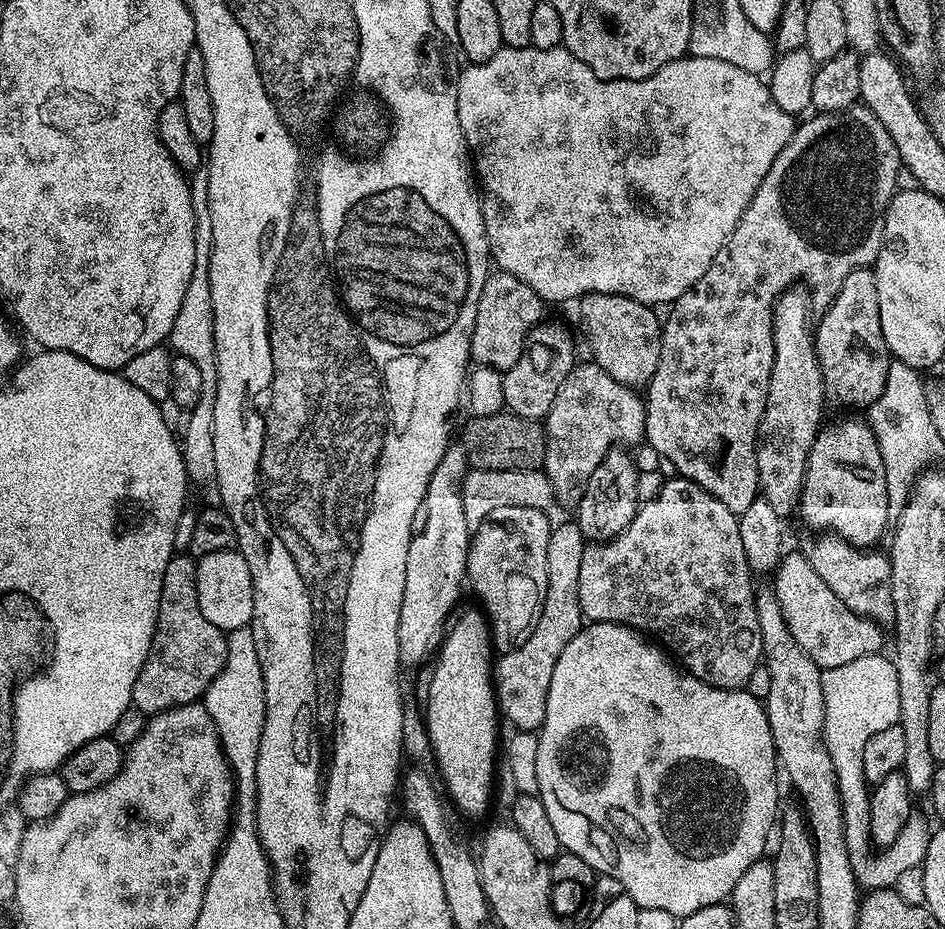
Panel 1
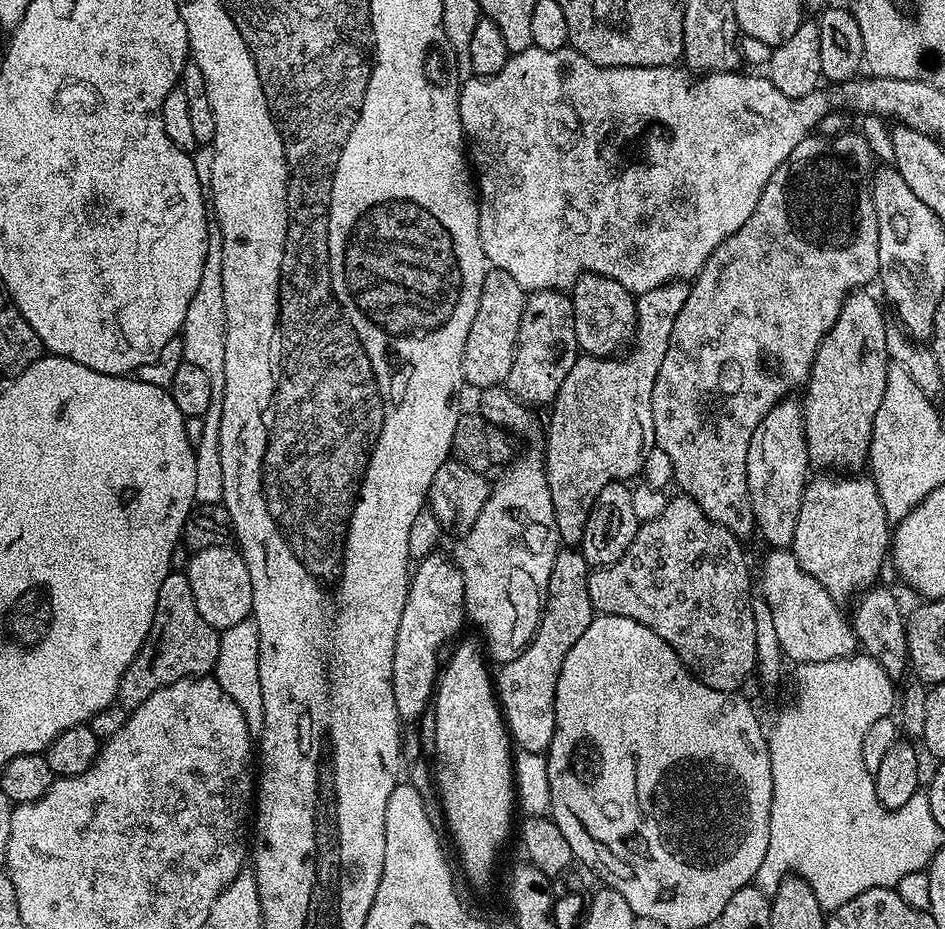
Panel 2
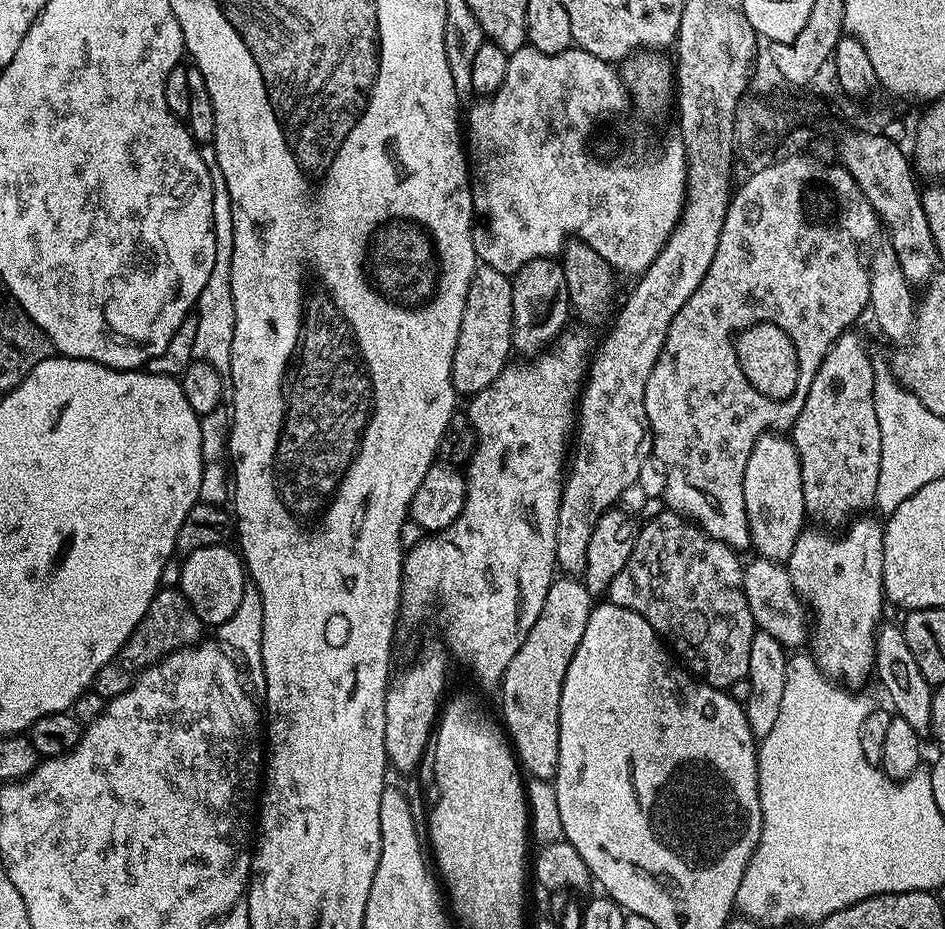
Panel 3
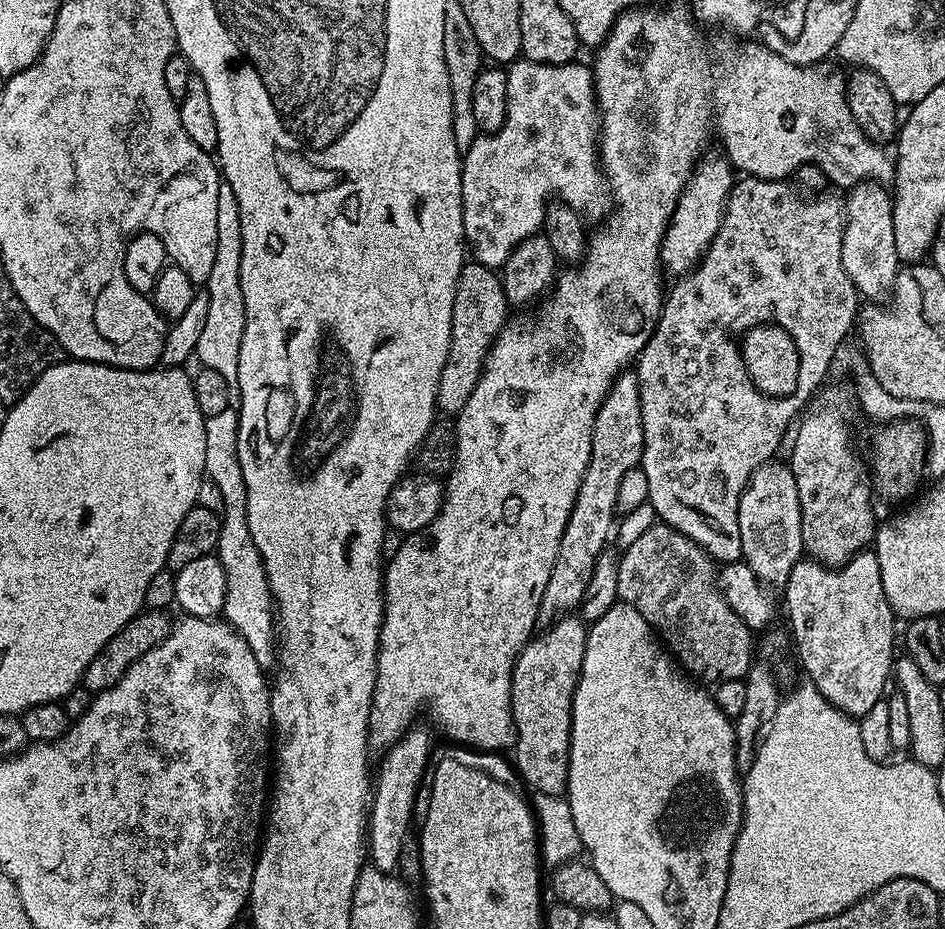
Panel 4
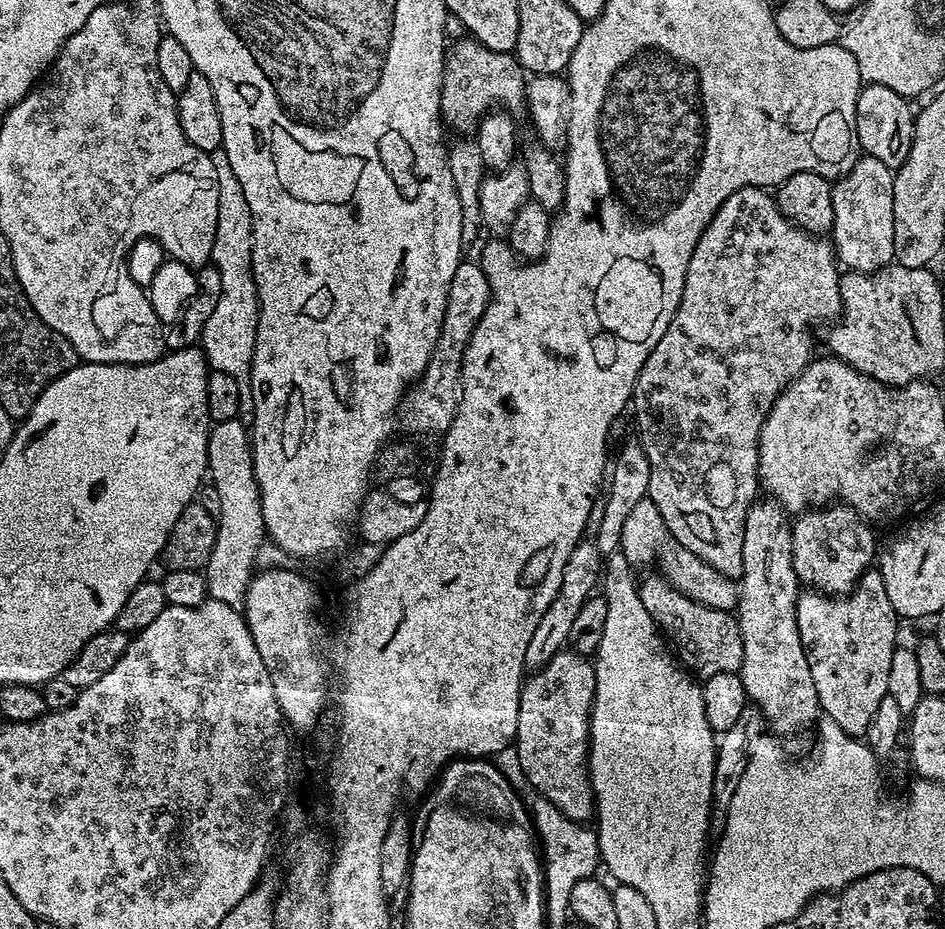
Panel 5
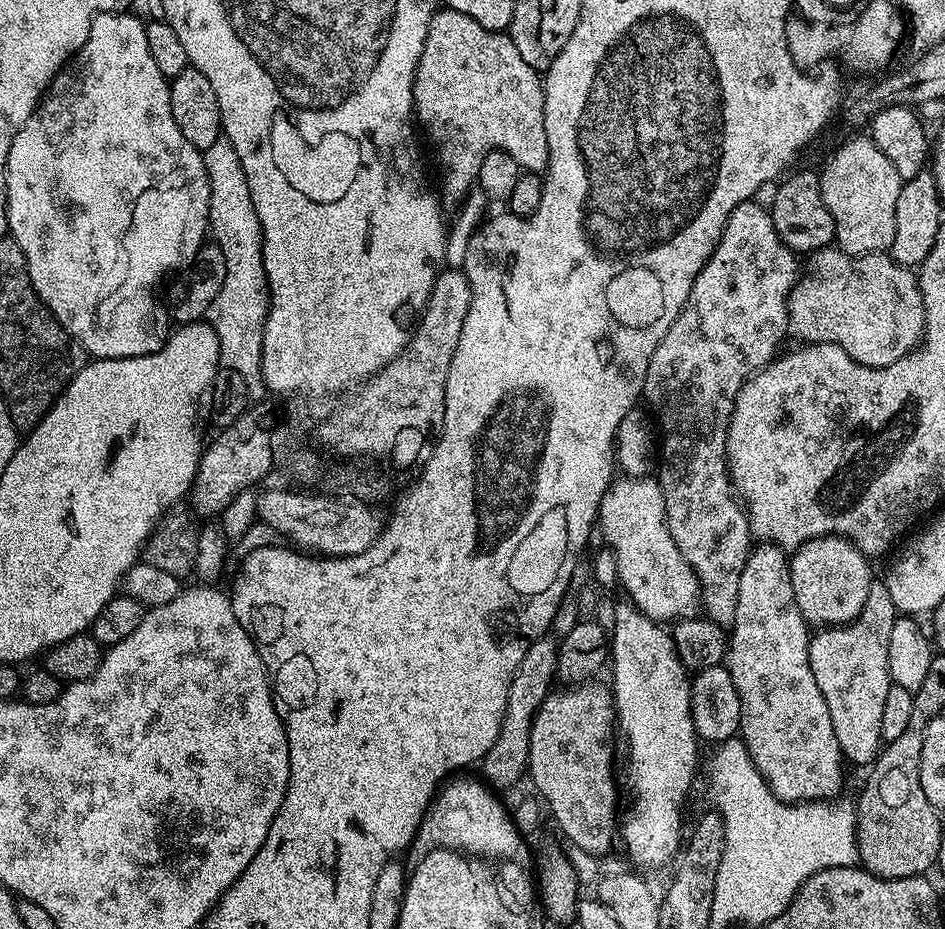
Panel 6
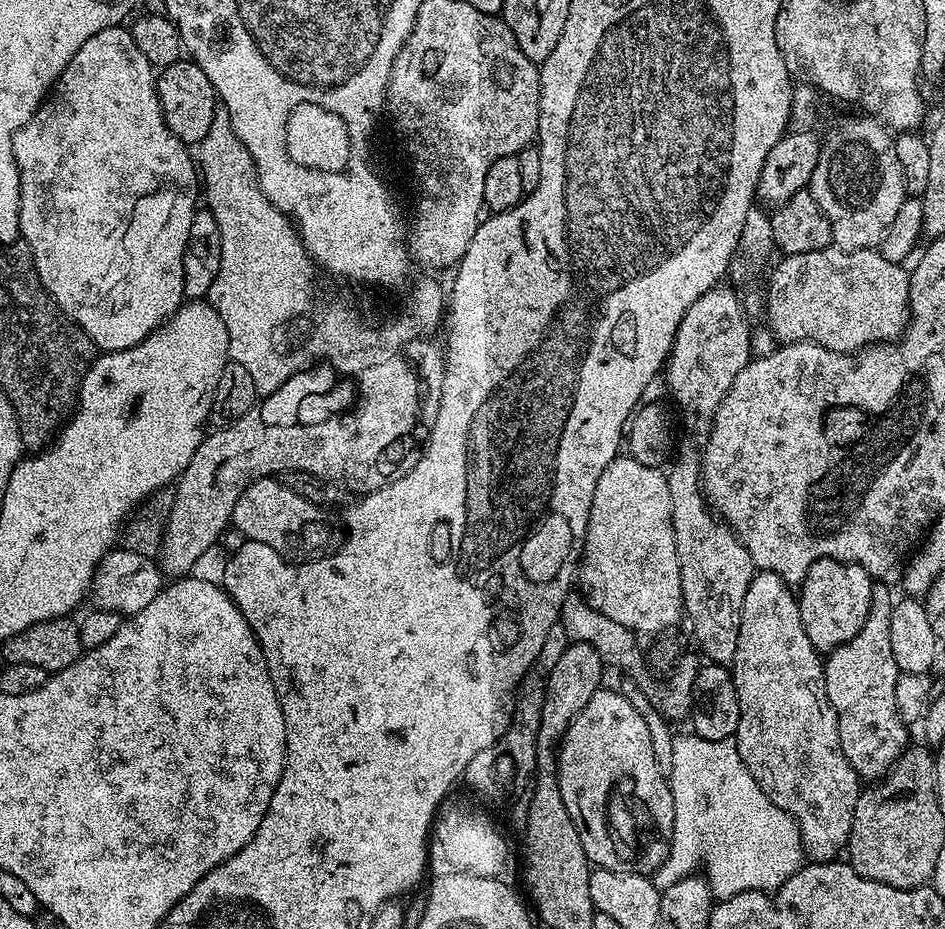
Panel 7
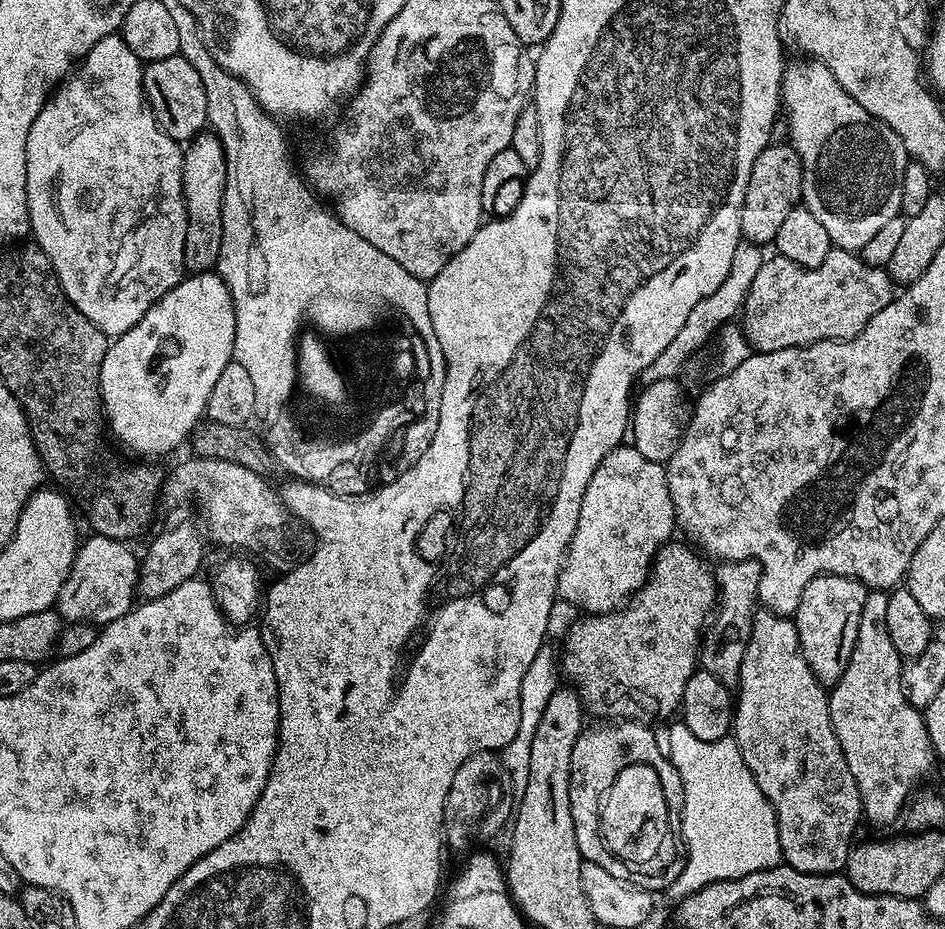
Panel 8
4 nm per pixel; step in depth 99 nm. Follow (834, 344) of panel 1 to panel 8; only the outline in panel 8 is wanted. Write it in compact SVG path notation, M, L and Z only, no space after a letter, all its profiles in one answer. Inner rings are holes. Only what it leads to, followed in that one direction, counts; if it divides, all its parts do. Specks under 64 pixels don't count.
M819 576L802 590L802 602L798 602L795 614L798 642L810 670L825 686L837 684L846 674L850 654L858 638L858 622L862 606L866 606L868 589L861 580L849 576Z

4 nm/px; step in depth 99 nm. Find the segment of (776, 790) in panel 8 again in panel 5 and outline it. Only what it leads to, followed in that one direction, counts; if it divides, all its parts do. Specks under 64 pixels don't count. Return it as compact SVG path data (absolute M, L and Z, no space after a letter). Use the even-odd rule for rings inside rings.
M762 500L748 509L742 538L742 574L738 581L742 666L738 675L763 723L772 724L773 730L784 736L792 736L807 724L817 723L820 703L810 674L810 662L806 662L798 634L796 599L802 585L794 570L790 516L775 500Z

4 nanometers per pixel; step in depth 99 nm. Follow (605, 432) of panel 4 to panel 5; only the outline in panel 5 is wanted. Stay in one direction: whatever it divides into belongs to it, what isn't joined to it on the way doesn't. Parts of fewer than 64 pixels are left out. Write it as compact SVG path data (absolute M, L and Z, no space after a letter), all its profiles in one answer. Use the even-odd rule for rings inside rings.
M585 538L570 550L570 558L566 558L566 570L562 570L562 586L556 597L546 606L546 614L542 614L534 635L530 637L530 646L526 646L525 669L539 670L554 658L554 654L565 651L571 641L570 626L574 626L574 618L578 618L578 610L597 591L602 580L602 557L595 539Z

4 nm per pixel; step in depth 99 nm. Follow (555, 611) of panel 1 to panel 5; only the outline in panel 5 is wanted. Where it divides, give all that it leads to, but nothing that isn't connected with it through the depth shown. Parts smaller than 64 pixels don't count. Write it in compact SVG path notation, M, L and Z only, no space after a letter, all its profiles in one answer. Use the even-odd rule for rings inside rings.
M575 650L554 654L542 669L533 671L520 690L518 730L514 741L516 760L537 797L553 803L568 819L588 822L594 816L592 784L588 780L588 721L592 718L592 699L596 693L596 670L589 657Z

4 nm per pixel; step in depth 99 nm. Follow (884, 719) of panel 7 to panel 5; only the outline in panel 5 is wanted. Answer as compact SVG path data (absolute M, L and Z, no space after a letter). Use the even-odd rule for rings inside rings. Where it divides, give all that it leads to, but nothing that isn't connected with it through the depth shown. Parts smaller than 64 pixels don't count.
M879 570L864 572L862 578L857 580L856 587L846 596L826 596L815 590L801 591L796 599L796 617L806 662L810 662L810 674L814 678L820 712L840 726L846 734L863 737L870 726L870 718L874 718L878 710L878 702L882 702L882 698L888 695L890 658L894 658L894 650L898 647L898 617L894 606L890 606L882 574Z

